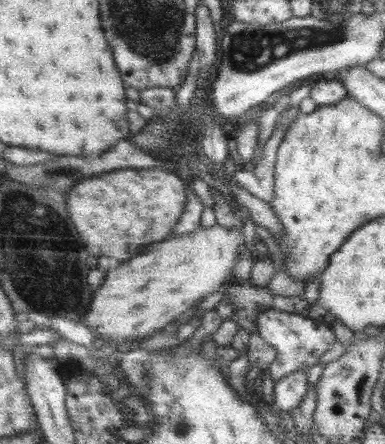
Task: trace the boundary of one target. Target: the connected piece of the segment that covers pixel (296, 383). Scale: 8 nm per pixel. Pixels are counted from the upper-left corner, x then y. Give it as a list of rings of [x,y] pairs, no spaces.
[[[296,370],[279,379],[274,386],[275,411],[291,411],[300,405],[309,388],[307,370]]]

